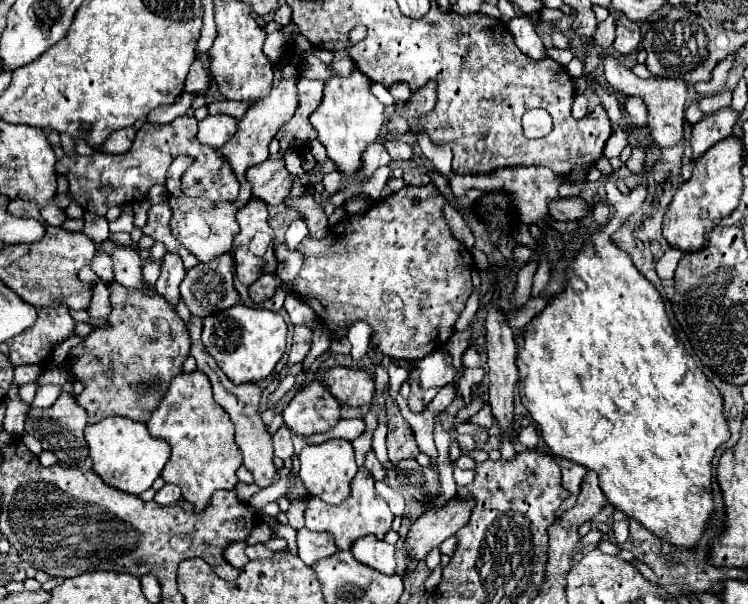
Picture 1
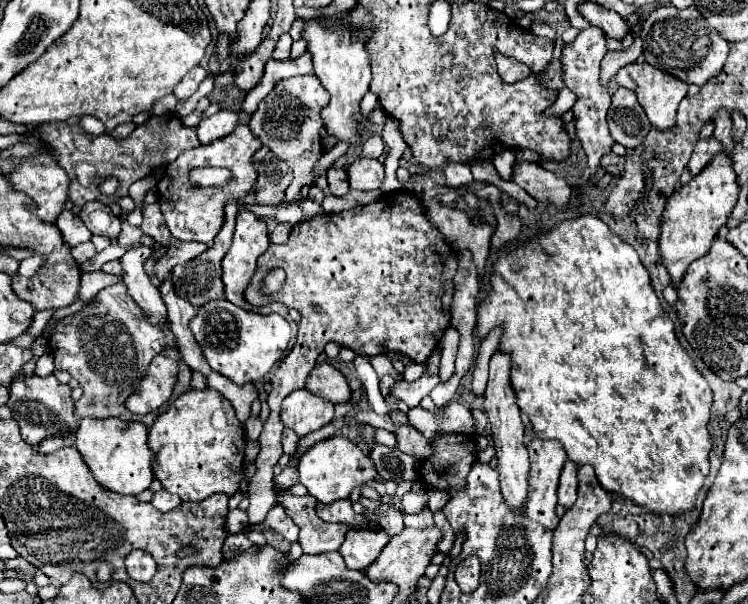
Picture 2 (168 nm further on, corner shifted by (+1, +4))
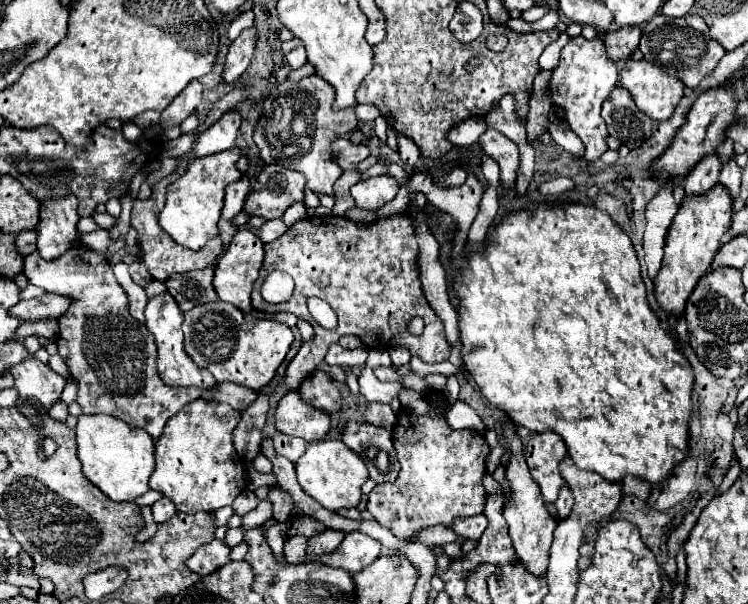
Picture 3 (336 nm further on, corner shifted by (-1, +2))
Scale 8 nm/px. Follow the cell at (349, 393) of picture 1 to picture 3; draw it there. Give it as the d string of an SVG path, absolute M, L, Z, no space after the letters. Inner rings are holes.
M314 371L312 377L306 377L298 387L298 393L306 403L330 415L342 409L342 395L334 387L330 375L324 371Z

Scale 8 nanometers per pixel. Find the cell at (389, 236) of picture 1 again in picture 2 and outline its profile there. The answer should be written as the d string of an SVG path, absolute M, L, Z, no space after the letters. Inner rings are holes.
M400 191L400 193L392 193L392 195L382 195L380 199L376 199L376 201L372 201L372 203L368 203L368 205L356 207L356 209L350 209L350 211L342 211L342 213L322 213L322 215L316 215L316 217L312 217L312 219L308 219L308 221L300 221L300 223L296 223L296 225L292 227L292 233L290 233L290 239L288 239L286 245L270 245L268 251L258 259L258 269L256 269L256 273L254 273L254 277L250 279L250 285L248 285L248 289L246 289L246 301L248 301L250 305L256 305L256 307L268 305L268 303L274 303L274 301L280 301L280 303L284 303L284 305L288 305L288 307L298 309L298 311L302 313L302 321L298 323L298 337L296 337L294 349L288 353L288 357L278 365L278 369L276 369L276 371L272 373L272 377L270 377L270 381L272 381L272 391L270 391L270 395L268 395L270 417L264 421L264 431L262 431L262 435L260 435L260 453L258 453L258 457L256 457L256 461L254 461L256 471L254 471L254 475L250 477L250 481L248 481L248 499L250 499L250 507L248 507L246 513L248 513L248 523L250 523L250 525L260 525L260 523L266 519L268 509L276 503L276 493L274 493L274 489L272 489L272 479L274 479L274 471L272 471L272 469L274 469L274 465L278 463L278 459L280 459L280 455L282 455L282 429L284 429L284 425L280 423L280 403L284 401L286 395L290 395L292 391L302 389L302 387L306 385L306 377L308 377L308 373L310 373L310 367L316 365L316 359L318 359L318 355L324 351L324 345L330 343L330 341L334 341L334 343L338 343L338 345L342 345L342 347L352 349L356 355L366 355L366 357L384 355L384 353L392 353L392 351L394 351L394 353L402 353L402 355L414 359L416 363L424 363L424 361L430 357L430 353L434 351L434 347L440 343L440 339L442 339L446 327L450 325L450 305L452 305L452 297L454 297L454 279L452 279L452 277L454 277L456 267L458 267L458 255L450 249L450 245L446 243L444 235L430 223L430 219L426 217L426 209L424 209L422 201L420 201L414 193L408 193L408 191ZM276 267L282 267L282 269L286 271L286 281L284 281L282 289L278 289L276 293L266 295L266 293L262 293L264 277L266 277L272 269L276 269Z

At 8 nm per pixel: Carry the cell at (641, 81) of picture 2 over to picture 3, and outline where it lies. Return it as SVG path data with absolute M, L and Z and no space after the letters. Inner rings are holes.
M624 59L620 67L620 83L630 91L638 109L654 121L670 119L670 113L684 95L682 81L662 73L662 69L644 59Z

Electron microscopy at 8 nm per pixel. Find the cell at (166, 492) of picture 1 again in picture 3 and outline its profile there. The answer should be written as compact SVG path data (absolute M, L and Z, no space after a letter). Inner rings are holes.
M162 497L162 499L158 499L158 501L152 505L152 513L154 513L154 521L156 521L156 523L166 523L166 521L170 521L170 517L176 513L176 507L174 507L174 503L172 503L170 499Z

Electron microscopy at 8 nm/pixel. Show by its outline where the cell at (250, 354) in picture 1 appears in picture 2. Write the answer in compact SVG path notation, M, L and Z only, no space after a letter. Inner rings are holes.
M218 299L198 309L198 315L192 319L192 333L208 365L236 385L244 385L262 379L280 361L290 341L290 323L282 315L260 315Z

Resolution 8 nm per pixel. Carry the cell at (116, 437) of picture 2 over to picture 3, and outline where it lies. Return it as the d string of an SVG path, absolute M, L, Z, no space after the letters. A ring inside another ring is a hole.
M80 415L76 425L78 435L78 457L84 465L86 479L96 485L112 501L136 501L144 495L148 479L156 469L154 439L138 427L126 425L110 415Z

